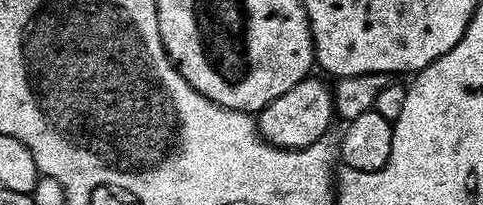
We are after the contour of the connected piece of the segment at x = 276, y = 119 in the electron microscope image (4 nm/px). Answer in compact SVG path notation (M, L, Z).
M315 76L304 78L297 86L290 88L290 92L278 96L278 100L259 111L255 119L260 137L265 138L272 146L283 150L301 150L313 146L325 137L324 133L331 128L332 122L334 123L329 83L319 82Z

